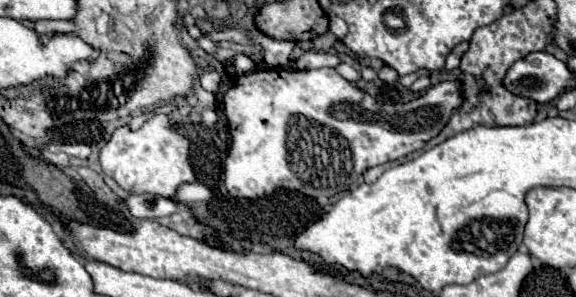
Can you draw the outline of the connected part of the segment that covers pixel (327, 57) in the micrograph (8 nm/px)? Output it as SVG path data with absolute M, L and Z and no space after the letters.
M309 51L309 65L297 65L299 69L317 69L317 67L337 67L341 59L335 53L325 51Z

